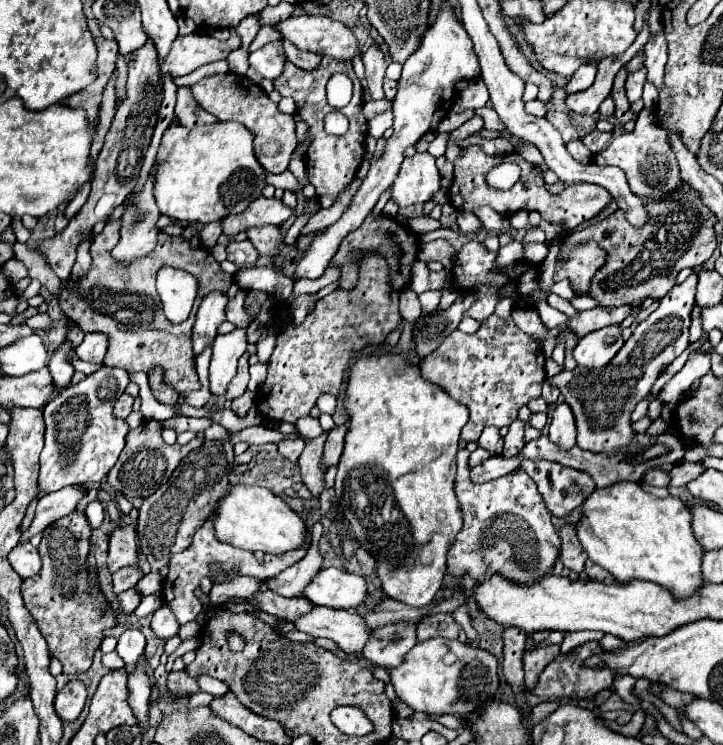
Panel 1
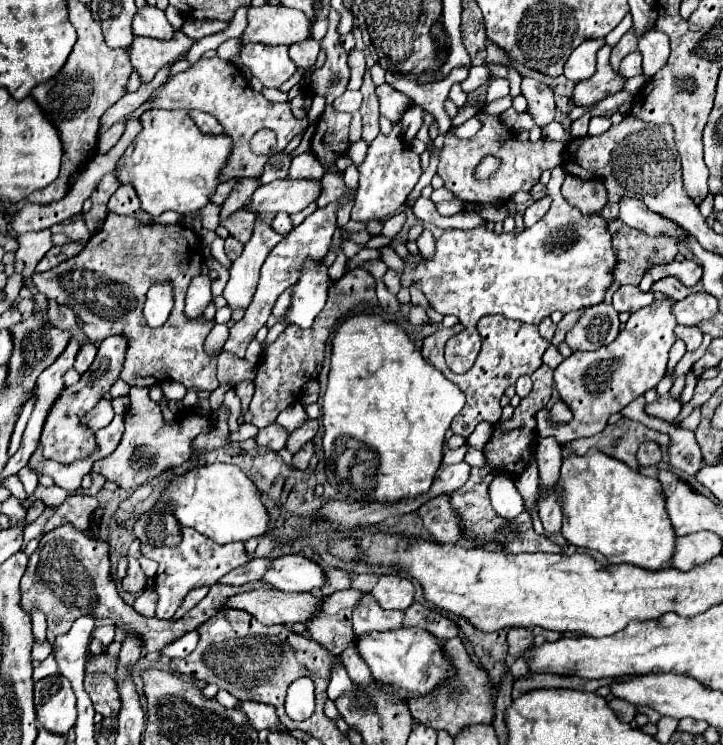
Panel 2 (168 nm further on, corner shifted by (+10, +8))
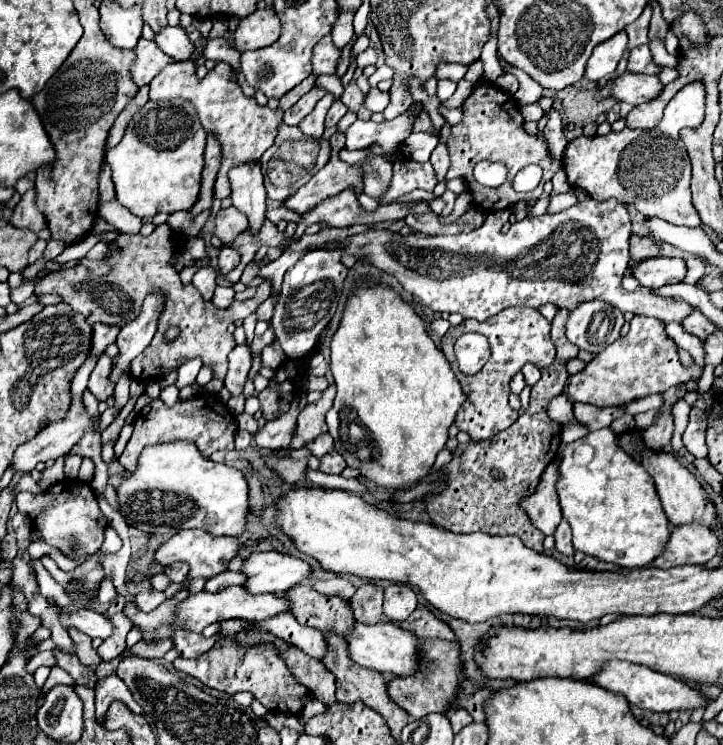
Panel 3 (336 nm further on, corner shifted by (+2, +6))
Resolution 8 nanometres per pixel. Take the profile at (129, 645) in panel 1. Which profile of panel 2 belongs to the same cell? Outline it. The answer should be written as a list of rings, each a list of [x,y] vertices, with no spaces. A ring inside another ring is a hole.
[[[102,623],[102,625],[98,625],[96,629],[94,629],[94,633],[92,633],[96,639],[100,639],[102,643],[104,643],[104,647],[108,647],[112,641],[114,641],[114,637],[116,637],[116,627],[112,625],[112,623]]]

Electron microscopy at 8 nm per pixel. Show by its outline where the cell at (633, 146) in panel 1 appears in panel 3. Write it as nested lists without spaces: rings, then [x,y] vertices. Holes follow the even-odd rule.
[[[698,83],[686,85],[676,93],[676,97],[668,103],[664,119],[660,121],[658,127],[654,129],[622,129],[620,133],[610,131],[602,137],[578,137],[572,139],[566,145],[562,163],[568,175],[568,183],[572,189],[582,189],[586,191],[592,199],[604,201],[604,199],[618,199],[624,201],[626,205],[634,205],[644,217],[658,217],[664,219],[672,225],[684,225],[684,227],[700,227],[700,217],[692,205],[690,197],[690,161],[688,153],[684,149],[684,143],[678,135],[682,127],[692,127],[692,123],[702,123],[704,121],[704,87]]]

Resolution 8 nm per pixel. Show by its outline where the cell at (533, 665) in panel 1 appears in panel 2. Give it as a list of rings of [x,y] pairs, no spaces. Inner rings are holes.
[[[512,629],[508,631],[508,655],[510,659],[522,657],[534,645],[534,635],[530,629]]]

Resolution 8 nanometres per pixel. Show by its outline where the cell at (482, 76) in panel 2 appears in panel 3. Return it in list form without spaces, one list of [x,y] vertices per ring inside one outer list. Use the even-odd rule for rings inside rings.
[[[504,73],[502,77],[498,77],[498,79],[496,79],[496,85],[500,85],[500,89],[506,91],[506,93],[510,93],[510,95],[516,93],[518,87],[520,87],[518,79],[516,79],[514,75],[510,75],[510,73]]]

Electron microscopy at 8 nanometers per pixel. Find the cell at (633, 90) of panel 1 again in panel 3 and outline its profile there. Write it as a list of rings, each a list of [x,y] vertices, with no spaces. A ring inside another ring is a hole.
[[[640,45],[636,49],[630,49],[630,53],[628,53],[628,71],[630,73],[658,75],[662,71],[662,67],[654,63],[650,47],[648,45]]]

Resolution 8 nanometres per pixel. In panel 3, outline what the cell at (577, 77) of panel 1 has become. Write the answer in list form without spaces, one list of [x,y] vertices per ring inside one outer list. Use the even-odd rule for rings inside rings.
[[[620,31],[616,33],[616,37],[610,37],[608,41],[604,41],[604,45],[596,47],[592,57],[588,59],[588,69],[584,77],[590,81],[600,81],[608,73],[612,73],[620,63],[620,59],[624,57],[626,45],[628,45],[628,35],[626,31]]]

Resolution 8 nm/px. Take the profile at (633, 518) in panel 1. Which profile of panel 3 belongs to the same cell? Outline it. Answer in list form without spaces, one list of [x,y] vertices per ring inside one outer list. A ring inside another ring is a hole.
[[[608,427],[600,431],[592,431],[586,437],[576,439],[570,445],[564,445],[560,451],[564,459],[560,463],[560,479],[556,483],[556,493],[560,497],[562,515],[574,531],[574,539],[572,539],[574,549],[592,555],[598,561],[616,563],[618,567],[624,569],[650,565],[668,541],[670,523],[660,505],[658,493],[654,489],[654,481],[648,475],[648,471],[618,445],[616,435]]]

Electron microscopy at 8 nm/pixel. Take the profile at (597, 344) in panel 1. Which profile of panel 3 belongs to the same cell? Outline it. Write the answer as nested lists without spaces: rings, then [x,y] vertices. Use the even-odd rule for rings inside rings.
[[[584,301],[570,311],[566,337],[584,351],[600,353],[620,337],[624,315],[604,301]]]

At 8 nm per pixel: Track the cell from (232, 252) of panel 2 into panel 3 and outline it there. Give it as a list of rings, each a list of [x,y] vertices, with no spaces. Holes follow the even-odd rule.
[[[224,247],[218,255],[218,269],[222,275],[228,275],[236,265],[240,263],[240,255],[234,251],[234,249],[228,249]]]

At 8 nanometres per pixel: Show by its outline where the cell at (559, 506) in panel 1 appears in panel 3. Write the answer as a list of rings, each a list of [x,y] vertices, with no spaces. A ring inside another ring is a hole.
[[[566,521],[560,523],[560,527],[556,529],[554,533],[554,539],[556,539],[556,549],[562,553],[562,555],[574,555],[574,545],[572,545],[572,529]]]

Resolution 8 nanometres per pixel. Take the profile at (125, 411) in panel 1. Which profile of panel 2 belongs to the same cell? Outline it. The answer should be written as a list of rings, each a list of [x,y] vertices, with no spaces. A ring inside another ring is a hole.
[[[100,399],[100,403],[96,403],[96,407],[90,411],[90,415],[84,415],[84,423],[88,423],[88,427],[92,427],[92,431],[98,431],[102,427],[106,427],[114,417],[114,409],[110,405],[110,399]]]

